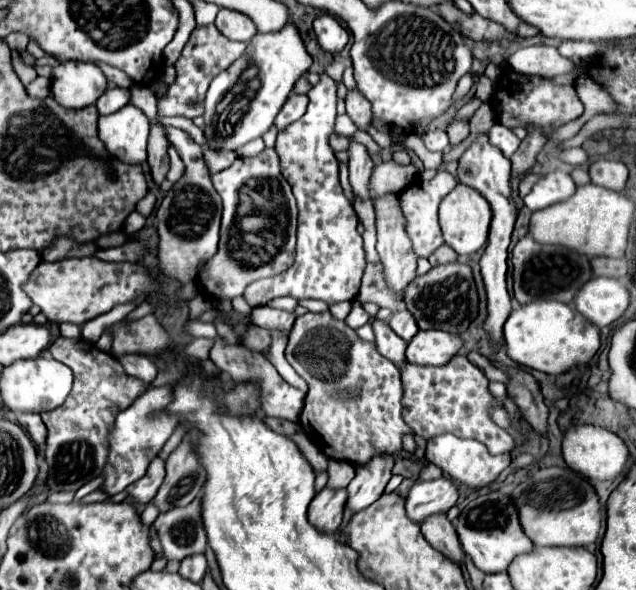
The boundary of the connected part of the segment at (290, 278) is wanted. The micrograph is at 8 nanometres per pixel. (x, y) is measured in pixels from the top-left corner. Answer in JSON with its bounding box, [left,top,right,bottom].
[243,74,365,308]

